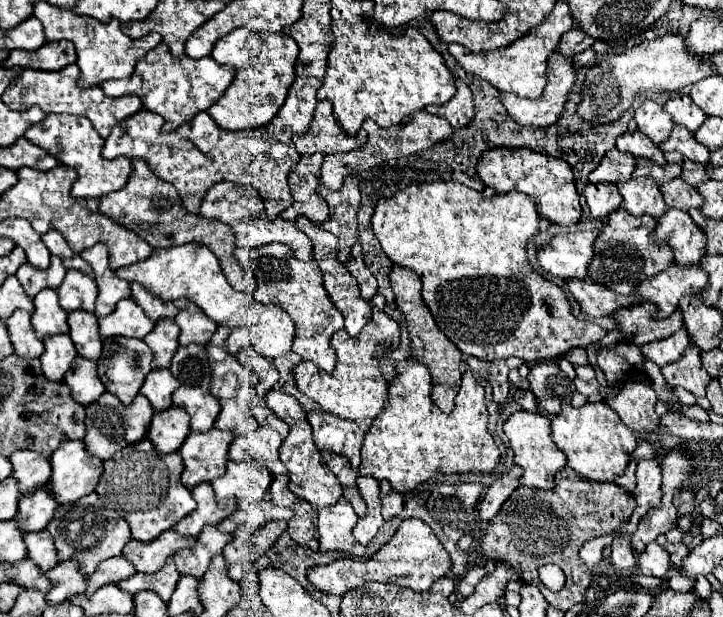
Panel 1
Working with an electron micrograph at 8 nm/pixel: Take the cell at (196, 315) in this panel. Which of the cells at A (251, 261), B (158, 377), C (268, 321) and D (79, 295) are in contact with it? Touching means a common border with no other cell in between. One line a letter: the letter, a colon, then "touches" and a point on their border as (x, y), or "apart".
A: apart
B: apart
C: touches (197, 307)
D: apart

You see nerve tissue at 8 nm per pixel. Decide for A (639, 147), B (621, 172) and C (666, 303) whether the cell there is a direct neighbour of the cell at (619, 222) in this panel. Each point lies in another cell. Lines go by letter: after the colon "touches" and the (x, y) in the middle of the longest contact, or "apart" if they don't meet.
A: apart
B: apart
C: touches (651, 276)

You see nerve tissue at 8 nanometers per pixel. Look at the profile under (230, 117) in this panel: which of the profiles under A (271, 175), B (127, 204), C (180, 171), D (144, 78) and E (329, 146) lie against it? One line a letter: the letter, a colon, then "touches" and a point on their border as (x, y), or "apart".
A: touches (254, 127)
B: apart
C: apart
D: touches (228, 85)
E: apart

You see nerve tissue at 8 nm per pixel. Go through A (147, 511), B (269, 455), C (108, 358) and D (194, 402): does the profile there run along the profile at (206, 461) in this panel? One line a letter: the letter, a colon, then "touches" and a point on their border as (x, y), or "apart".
A: touches (182, 471)
B: touches (228, 449)
C: apart
D: touches (202, 431)

